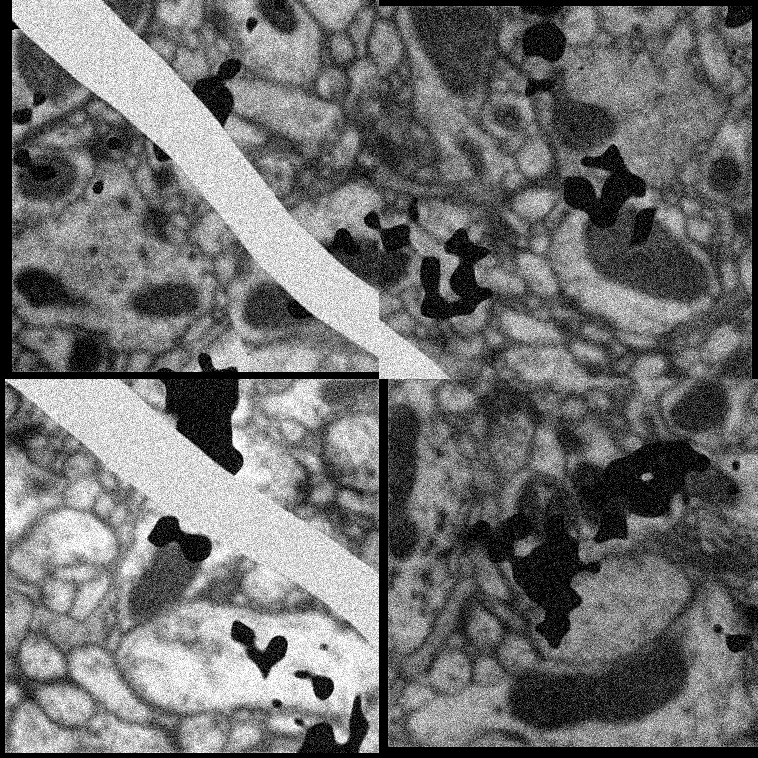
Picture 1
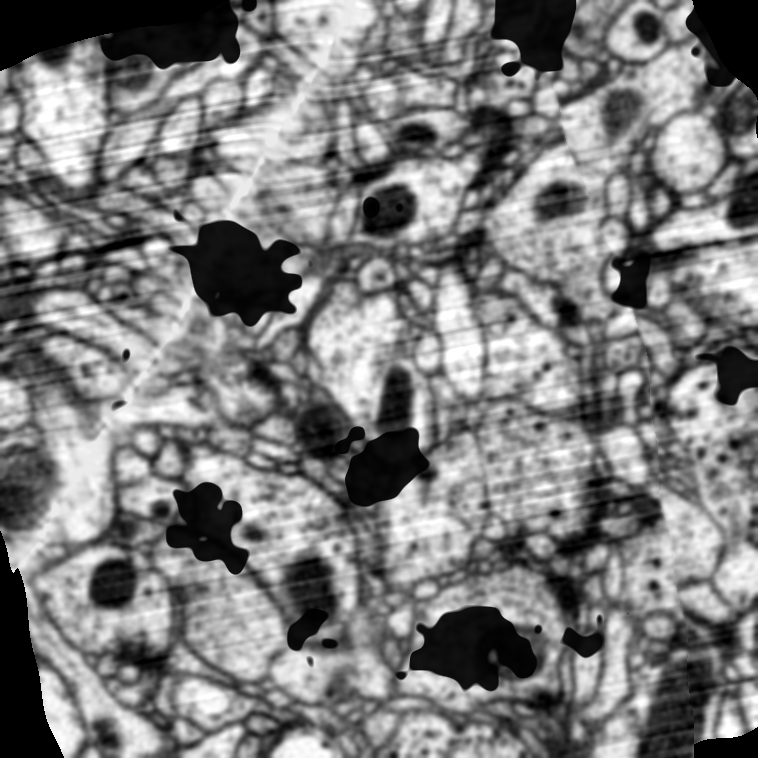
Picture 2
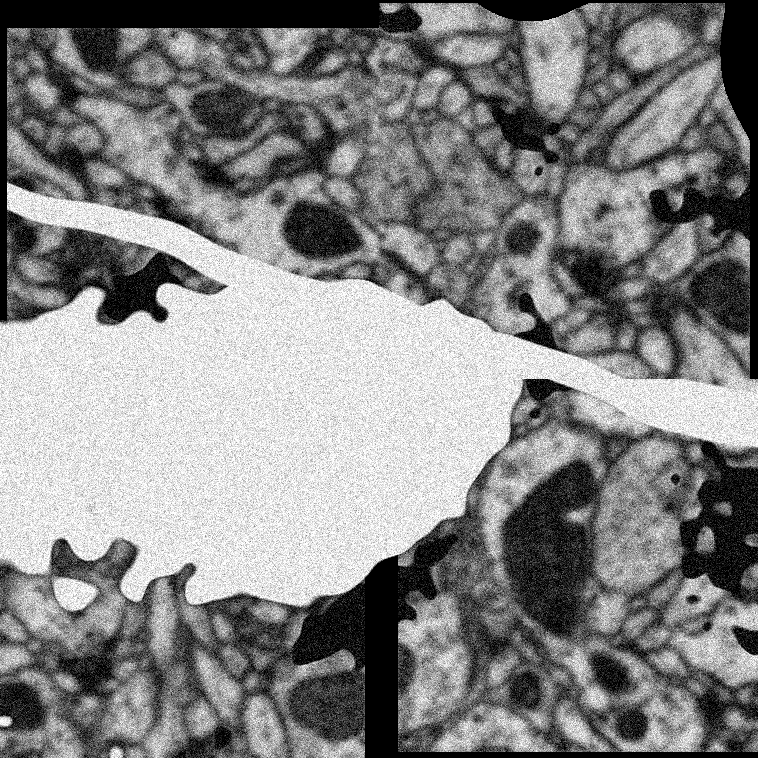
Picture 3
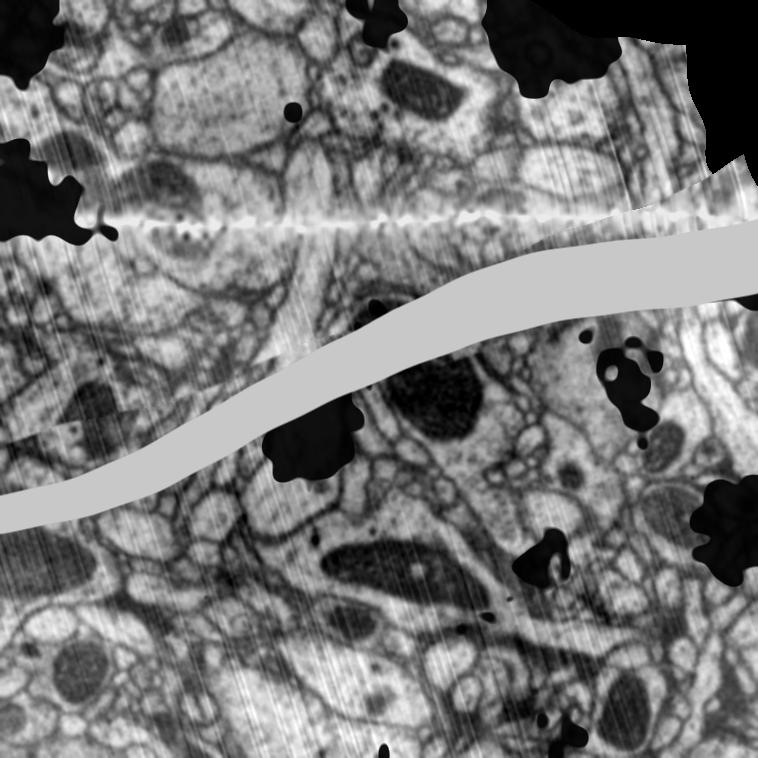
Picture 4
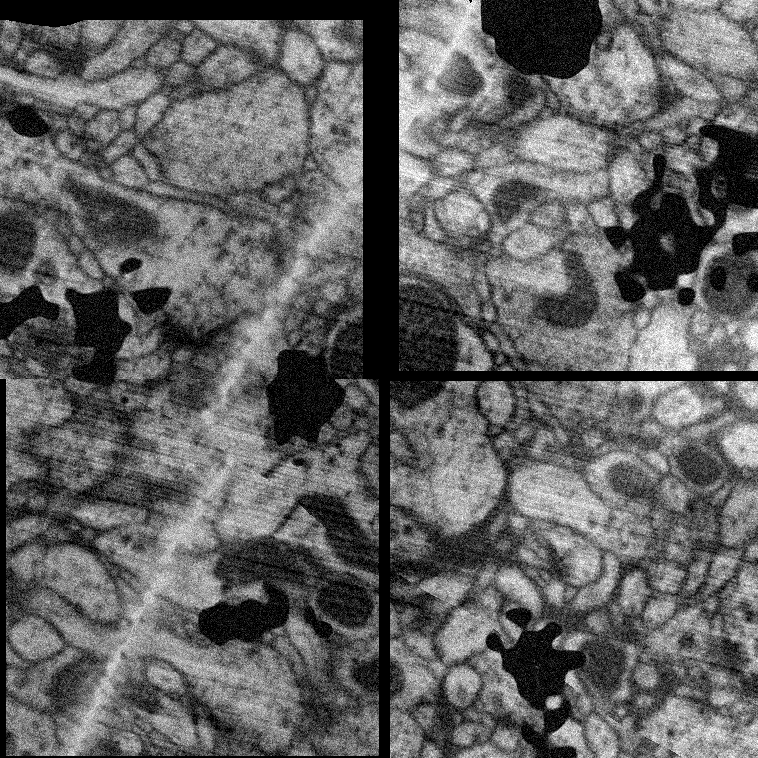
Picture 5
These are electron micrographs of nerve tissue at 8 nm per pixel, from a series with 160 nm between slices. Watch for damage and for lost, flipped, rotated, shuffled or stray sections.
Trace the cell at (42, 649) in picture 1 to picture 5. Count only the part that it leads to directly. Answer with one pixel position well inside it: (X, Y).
(299, 56)

